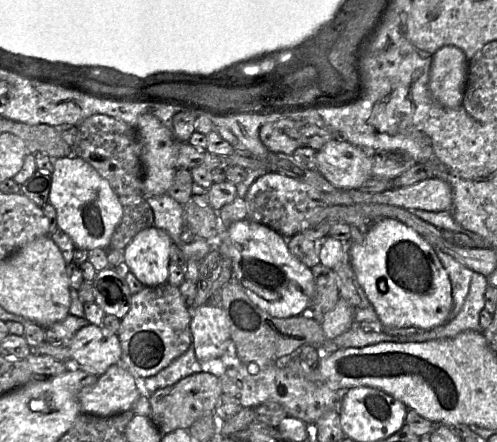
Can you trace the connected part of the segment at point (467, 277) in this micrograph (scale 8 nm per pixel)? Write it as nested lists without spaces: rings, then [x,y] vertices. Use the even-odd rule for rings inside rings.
[[[431,246],[446,270],[451,283],[453,307],[448,317],[448,321],[450,321],[462,309],[469,292],[470,282],[474,271],[459,263],[452,256],[442,251],[438,246]]]

